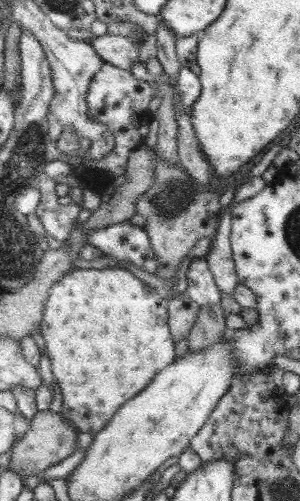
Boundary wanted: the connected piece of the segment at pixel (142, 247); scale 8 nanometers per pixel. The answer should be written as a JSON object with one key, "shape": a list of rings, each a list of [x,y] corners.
{"shape":[[[124,222],[108,228],[96,228],[92,233],[89,244],[104,250],[108,257],[132,262],[152,274],[160,272],[162,261],[154,250],[145,226]]]}

